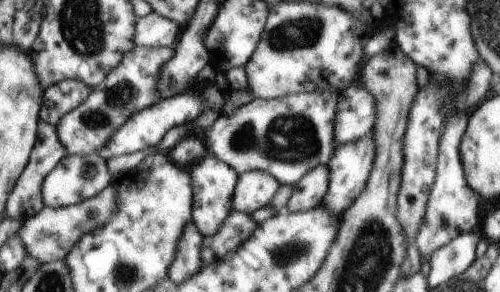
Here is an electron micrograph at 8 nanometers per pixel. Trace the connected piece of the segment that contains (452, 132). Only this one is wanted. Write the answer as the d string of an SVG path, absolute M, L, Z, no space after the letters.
M455 111L445 121L445 127L440 137L438 147L438 162L436 165L435 181L426 205L424 222L417 234L416 244L423 257L424 267L432 251L449 243L458 235L472 232L479 222L479 195L477 195L465 179L464 169L460 158L460 143L467 129L467 119L471 113Z

